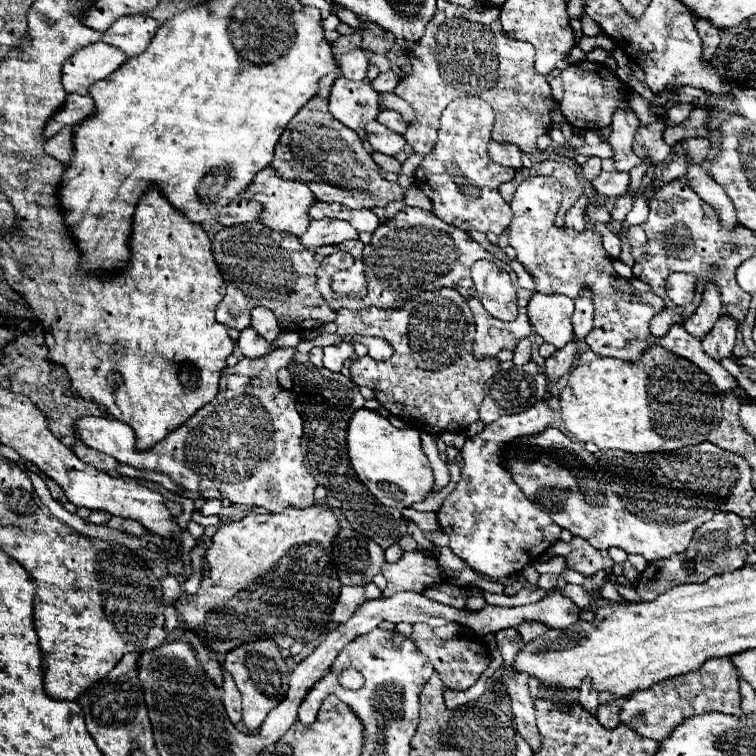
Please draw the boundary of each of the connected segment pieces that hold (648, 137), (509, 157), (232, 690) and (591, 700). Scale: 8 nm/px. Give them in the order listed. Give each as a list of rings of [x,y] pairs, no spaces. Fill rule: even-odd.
[[[660,116],[654,124],[648,124],[648,126],[640,126],[636,130],[636,142],[646,150],[648,158],[660,162],[664,160],[668,154],[670,154],[670,146],[664,144],[662,140],[662,134],[664,134],[664,128],[666,128],[666,118]]]
[[[490,140],[488,144],[488,154],[494,162],[502,164],[502,166],[508,166],[508,168],[514,168],[518,170],[522,166],[522,158],[520,158],[520,150],[508,142],[496,142],[496,140]]]
[[[224,670],[224,696],[222,696],[222,702],[224,702],[224,708],[228,712],[228,718],[232,720],[232,724],[238,724],[242,720],[242,702],[240,702],[240,692],[236,690],[236,684],[232,682],[230,674]]]
[[[584,678],[580,686],[580,702],[584,702],[584,708],[588,708],[592,714],[596,714],[598,708],[598,690],[592,690],[592,680]]]

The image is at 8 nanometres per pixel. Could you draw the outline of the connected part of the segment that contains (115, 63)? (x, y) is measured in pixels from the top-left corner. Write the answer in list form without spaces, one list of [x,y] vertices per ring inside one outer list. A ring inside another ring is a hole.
[[[104,42],[84,46],[76,54],[72,54],[62,68],[64,90],[76,94],[88,94],[88,86],[110,76],[124,62],[126,54]]]

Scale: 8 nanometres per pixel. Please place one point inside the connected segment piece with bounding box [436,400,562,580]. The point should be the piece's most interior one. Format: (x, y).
(492, 526)

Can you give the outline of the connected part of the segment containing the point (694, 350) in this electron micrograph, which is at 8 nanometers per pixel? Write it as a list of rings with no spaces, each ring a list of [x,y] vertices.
[[[534,176],[520,182],[518,190],[514,192],[514,200],[510,202],[512,208],[512,222],[508,228],[508,242],[518,252],[518,260],[524,264],[524,268],[532,274],[536,292],[542,294],[566,294],[570,298],[578,296],[578,290],[584,286],[590,286],[596,294],[594,298],[594,328],[584,338],[584,342],[602,356],[612,356],[620,360],[640,360],[640,354],[652,346],[660,344],[674,354],[680,354],[682,358],[692,360],[700,370],[704,370],[712,382],[722,390],[732,390],[736,386],[736,380],[730,372],[722,368],[722,364],[714,358],[708,358],[708,354],[702,350],[702,342],[688,334],[682,324],[672,324],[666,336],[652,336],[650,334],[650,320],[664,310],[664,300],[654,294],[636,294],[634,288],[628,286],[628,280],[618,276],[612,268],[610,256],[606,254],[602,246],[602,236],[594,230],[588,232],[574,232],[568,228],[558,228],[554,224],[556,210],[560,208],[562,186],[552,176]]]

